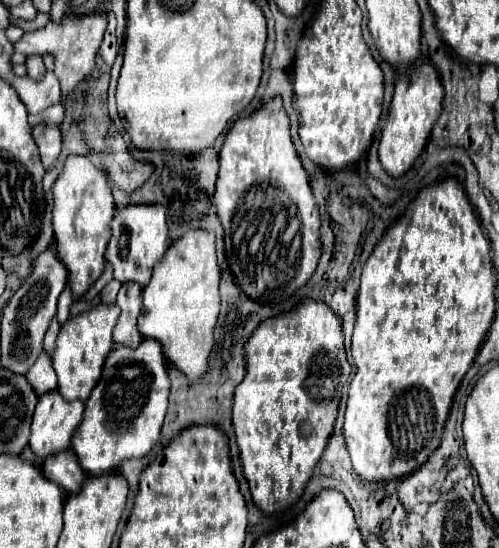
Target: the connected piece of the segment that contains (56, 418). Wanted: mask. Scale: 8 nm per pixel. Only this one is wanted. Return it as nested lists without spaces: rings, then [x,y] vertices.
[[[57,390],[39,396],[33,412],[29,446],[41,458],[67,450],[71,436],[83,418],[85,404],[81,400],[63,400]]]

